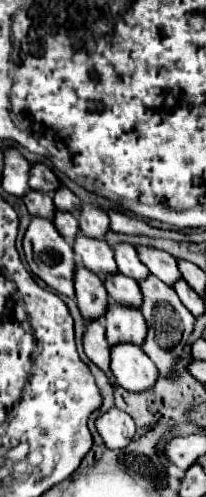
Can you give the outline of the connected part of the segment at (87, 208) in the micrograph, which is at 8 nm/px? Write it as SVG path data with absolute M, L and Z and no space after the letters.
M83 203L81 211L79 211L79 229L87 237L101 239L109 229L109 217L107 217L105 211L101 211L99 205Z

